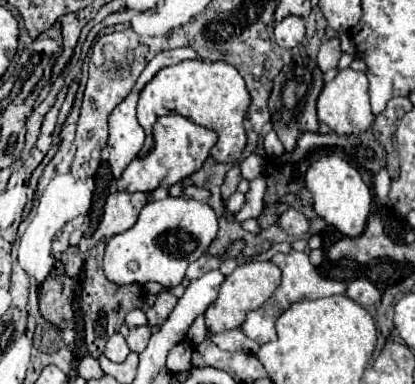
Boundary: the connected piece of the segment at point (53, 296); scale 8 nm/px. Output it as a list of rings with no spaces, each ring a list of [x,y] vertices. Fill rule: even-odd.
[[[55,261],[53,271],[39,287],[39,311],[59,329],[73,329],[73,287],[75,281],[65,275],[63,263]]]

